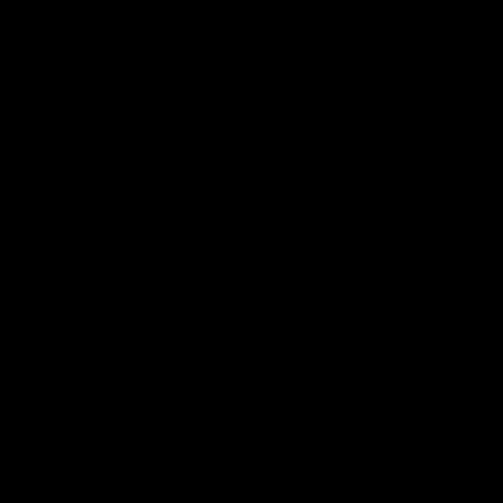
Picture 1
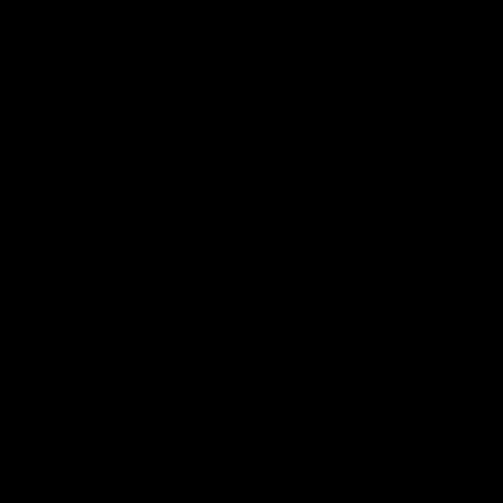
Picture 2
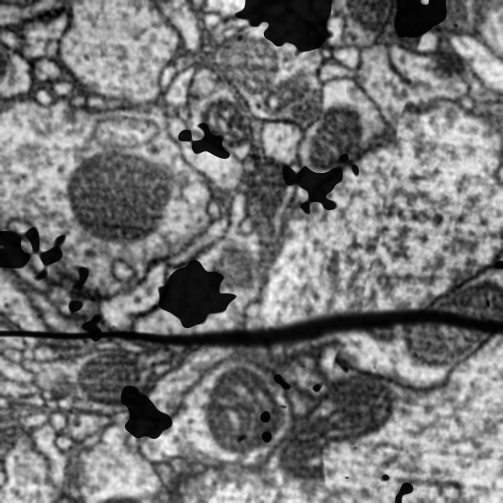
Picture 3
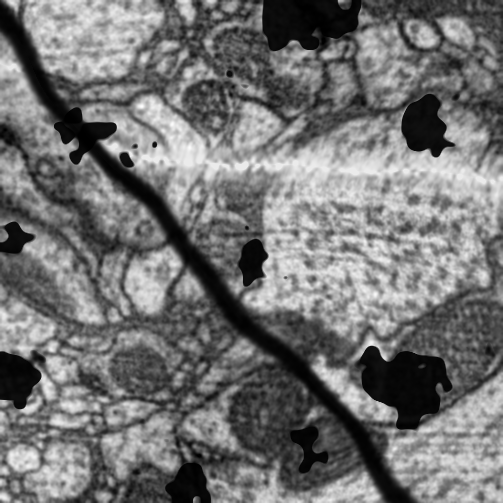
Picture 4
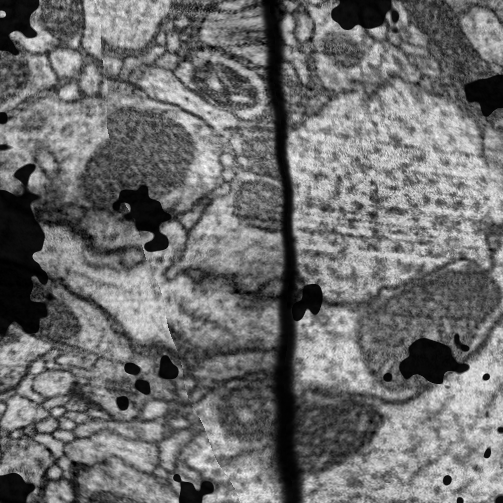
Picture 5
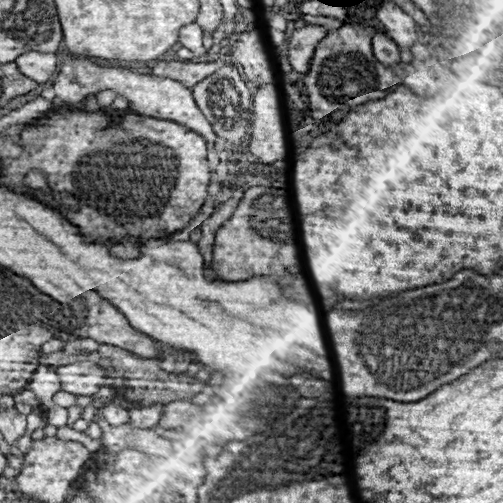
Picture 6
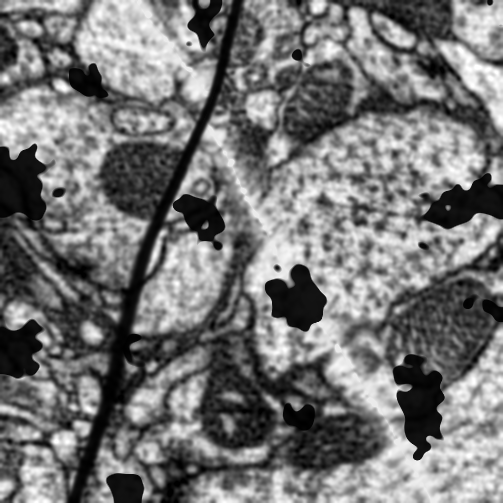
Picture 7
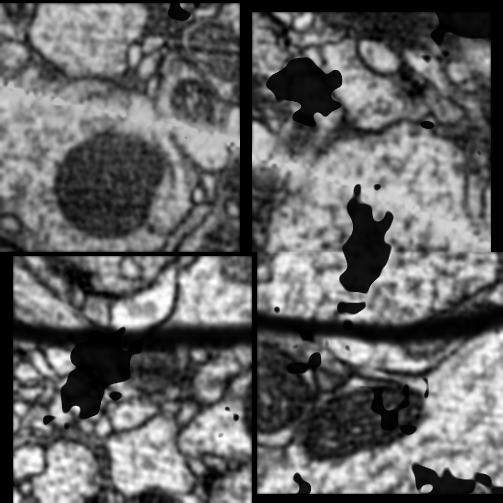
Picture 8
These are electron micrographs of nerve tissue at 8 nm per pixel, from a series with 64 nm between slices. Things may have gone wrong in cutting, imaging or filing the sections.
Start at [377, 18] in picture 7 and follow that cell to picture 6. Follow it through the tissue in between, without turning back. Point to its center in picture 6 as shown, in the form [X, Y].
[385, 50]

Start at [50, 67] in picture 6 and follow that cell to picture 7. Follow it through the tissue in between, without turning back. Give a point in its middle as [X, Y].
[59, 57]

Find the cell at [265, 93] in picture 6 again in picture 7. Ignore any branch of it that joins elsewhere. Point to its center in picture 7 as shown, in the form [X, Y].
[260, 106]

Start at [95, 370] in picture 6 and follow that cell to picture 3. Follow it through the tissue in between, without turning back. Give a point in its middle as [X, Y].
[13, 372]

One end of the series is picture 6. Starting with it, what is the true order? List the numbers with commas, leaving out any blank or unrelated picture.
6, 5, 4, 8, 3, 7

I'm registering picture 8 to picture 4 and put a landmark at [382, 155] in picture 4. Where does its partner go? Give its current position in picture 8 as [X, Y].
[376, 176]

